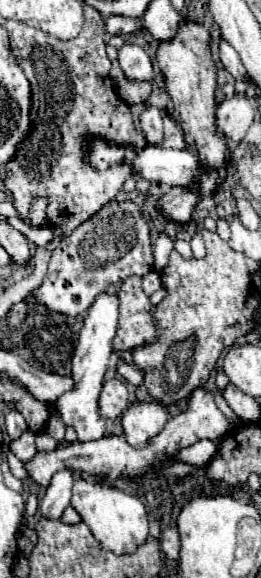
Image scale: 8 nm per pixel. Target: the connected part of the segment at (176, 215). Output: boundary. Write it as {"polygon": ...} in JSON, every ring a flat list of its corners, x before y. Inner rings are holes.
{"polygon":[[171,188,171,192,165,192,159,198,157,208,163,212,165,218,171,218,175,222,189,222,197,202,199,202,199,196,193,194,191,190]]}

